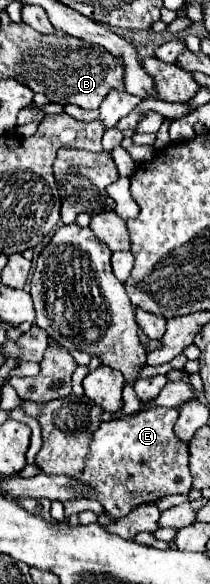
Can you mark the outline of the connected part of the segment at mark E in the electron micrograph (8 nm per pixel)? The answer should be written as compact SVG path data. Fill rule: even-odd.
M149 408L139 416L123 416L119 420L101 422L89 444L85 468L75 480L91 488L85 498L101 502L105 512L119 520L141 504L153 504L163 496L187 494L191 490L187 444L177 440L173 426L177 408Z

